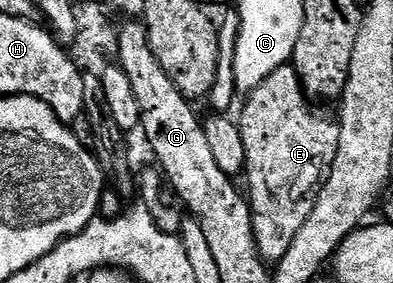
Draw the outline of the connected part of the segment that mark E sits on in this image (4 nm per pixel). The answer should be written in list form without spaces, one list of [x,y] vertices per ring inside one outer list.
[[[292,64],[278,68],[260,87],[249,93],[246,100],[248,103],[238,117],[238,125],[242,132],[242,144],[246,148],[244,164],[248,174],[247,193],[250,195],[253,236],[264,262],[275,264],[282,260],[282,256],[286,256],[294,236],[298,236],[298,228],[302,228],[310,212],[314,212],[314,204],[330,176],[334,156],[338,152],[340,124],[333,119],[331,122],[326,115],[319,114],[311,106],[313,103]]]

